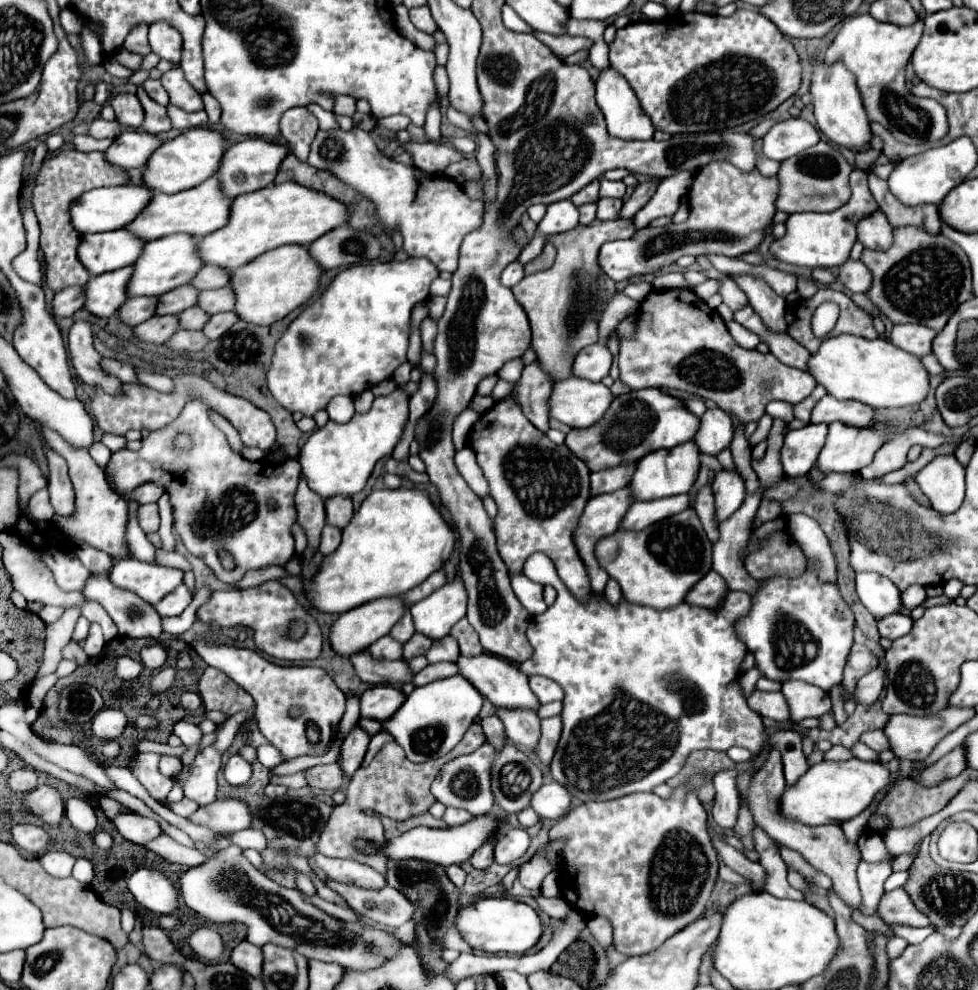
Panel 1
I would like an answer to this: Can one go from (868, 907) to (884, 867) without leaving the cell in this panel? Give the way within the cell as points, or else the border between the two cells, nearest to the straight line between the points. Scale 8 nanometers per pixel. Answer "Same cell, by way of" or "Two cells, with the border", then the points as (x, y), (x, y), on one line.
Same cell, by way of (876, 887)

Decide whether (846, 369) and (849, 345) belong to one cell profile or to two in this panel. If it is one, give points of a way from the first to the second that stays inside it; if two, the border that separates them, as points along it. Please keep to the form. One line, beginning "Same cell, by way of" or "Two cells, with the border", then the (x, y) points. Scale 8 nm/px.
Same cell, by way of (849, 357)

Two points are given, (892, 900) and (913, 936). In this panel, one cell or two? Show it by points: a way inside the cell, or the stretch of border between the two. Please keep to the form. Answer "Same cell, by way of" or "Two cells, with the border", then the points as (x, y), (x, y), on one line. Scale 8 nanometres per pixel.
Two cells, with the border (890, 926), (906, 925), (909, 927), (916, 928), (930, 926)

